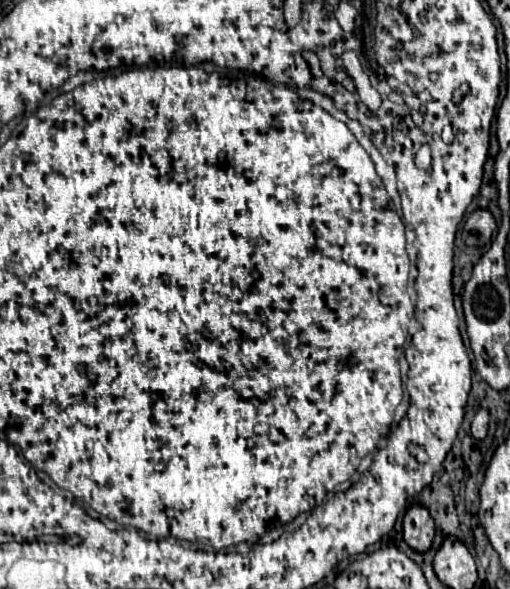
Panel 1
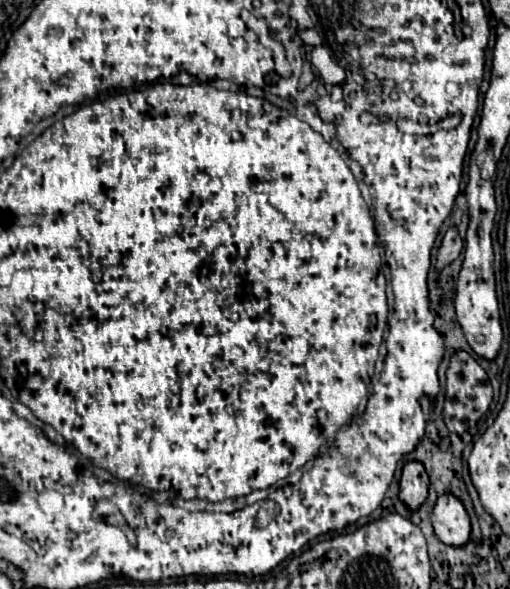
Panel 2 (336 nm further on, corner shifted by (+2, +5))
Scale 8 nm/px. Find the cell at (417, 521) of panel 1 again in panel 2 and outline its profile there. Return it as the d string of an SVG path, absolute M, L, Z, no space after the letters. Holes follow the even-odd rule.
M410 461L404 465L402 479L400 479L400 501L410 509L416 511L428 497L428 475L424 465L418 461Z

